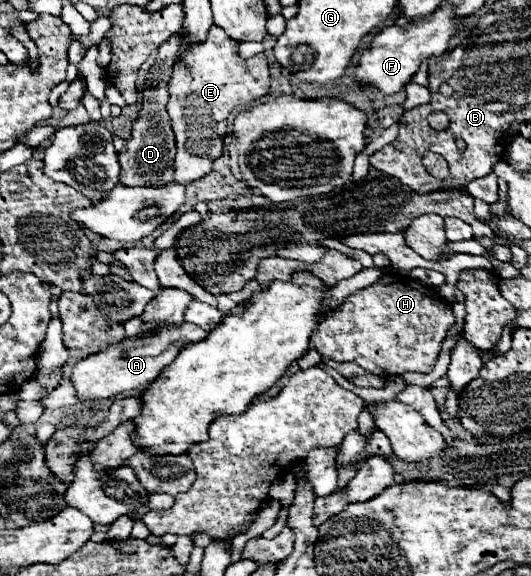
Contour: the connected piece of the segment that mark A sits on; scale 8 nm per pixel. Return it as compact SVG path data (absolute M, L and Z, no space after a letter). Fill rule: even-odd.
M182 322L182 324L158 324L148 334L126 338L122 344L112 344L110 348L90 354L88 358L80 360L74 366L72 382L76 388L76 394L80 400L94 400L94 398L112 398L116 394L146 388L154 378L160 374L162 368L166 368L176 354L190 342L200 342L206 338L208 332L198 328L196 324ZM136 340L136 344L132 342Z

